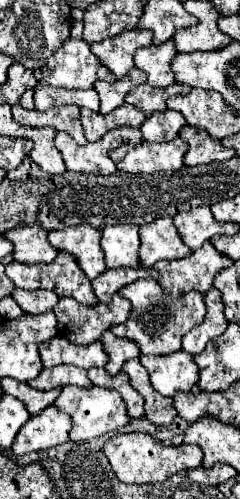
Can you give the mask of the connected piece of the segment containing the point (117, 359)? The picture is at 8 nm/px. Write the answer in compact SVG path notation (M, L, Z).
M110 329L104 331L104 335L100 337L106 353L108 353L108 363L106 363L106 371L110 375L116 375L120 373L122 369L122 363L128 361L128 359L136 359L140 355L140 349L134 341L128 341L128 339L120 339L116 337Z

